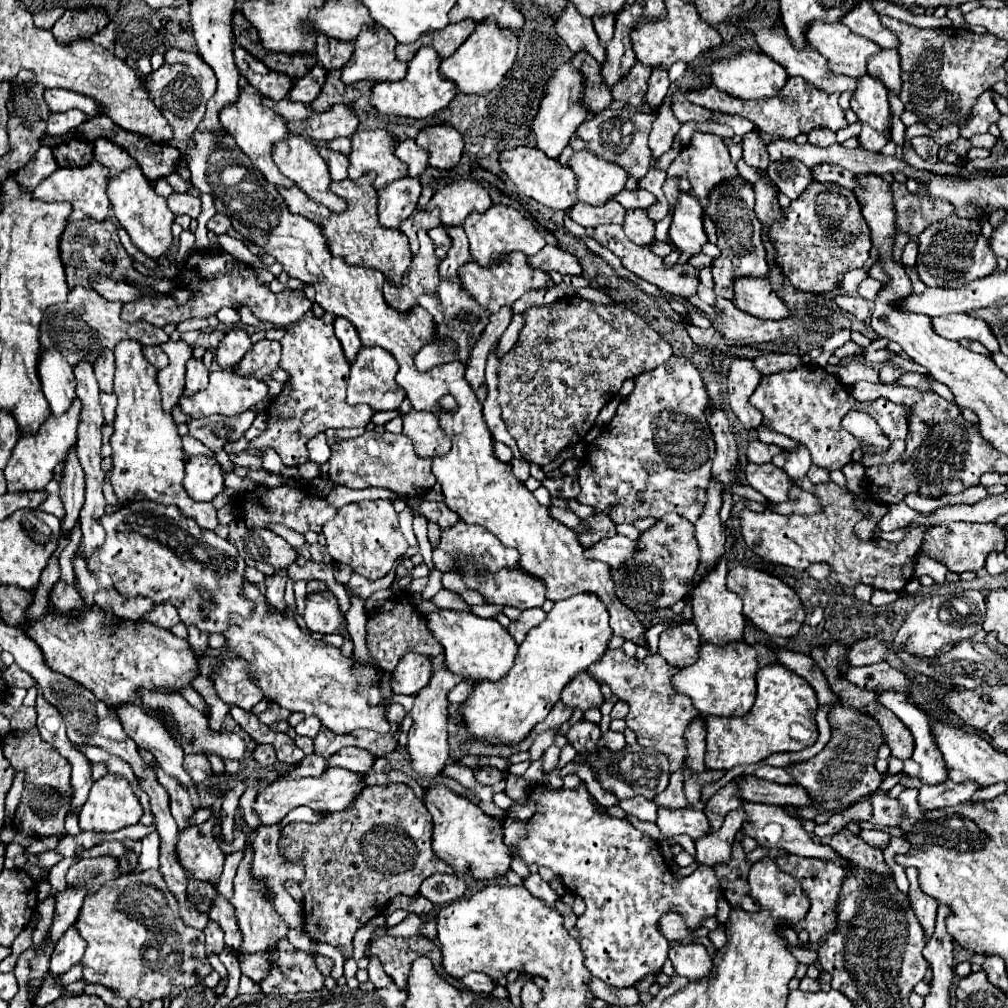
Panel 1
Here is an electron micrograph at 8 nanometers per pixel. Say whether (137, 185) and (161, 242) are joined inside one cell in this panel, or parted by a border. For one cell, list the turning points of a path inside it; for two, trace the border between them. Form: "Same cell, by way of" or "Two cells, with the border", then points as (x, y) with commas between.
Same cell, by way of (165, 234)

